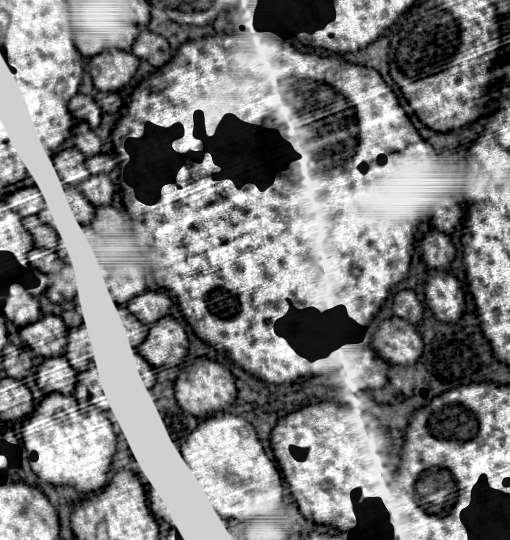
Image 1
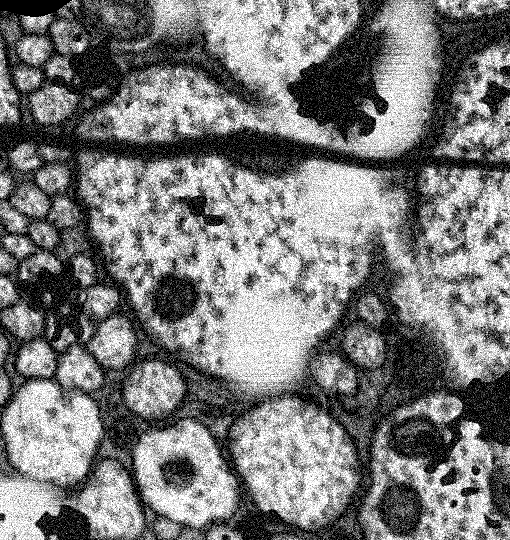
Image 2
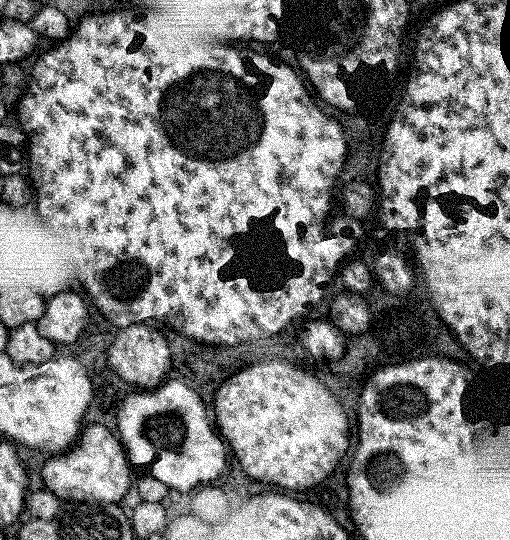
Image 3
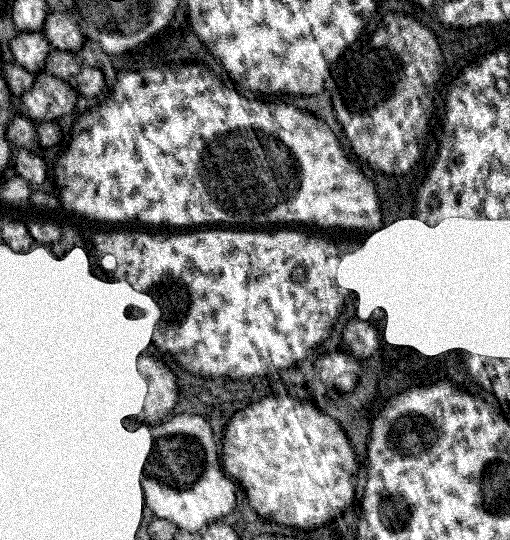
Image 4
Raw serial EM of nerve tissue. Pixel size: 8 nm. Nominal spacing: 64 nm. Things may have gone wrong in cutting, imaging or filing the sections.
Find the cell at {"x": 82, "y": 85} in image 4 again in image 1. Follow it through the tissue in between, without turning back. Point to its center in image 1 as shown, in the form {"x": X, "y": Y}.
{"x": 149, "y": 45}

